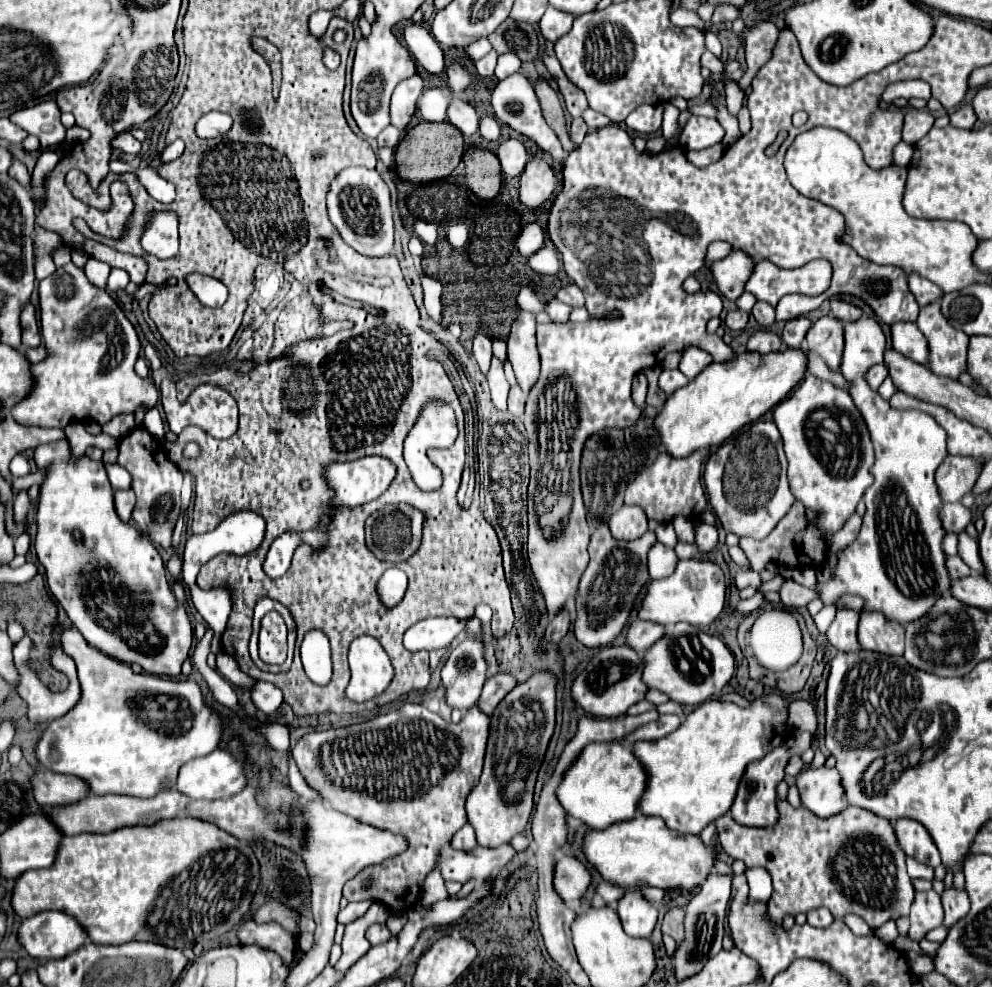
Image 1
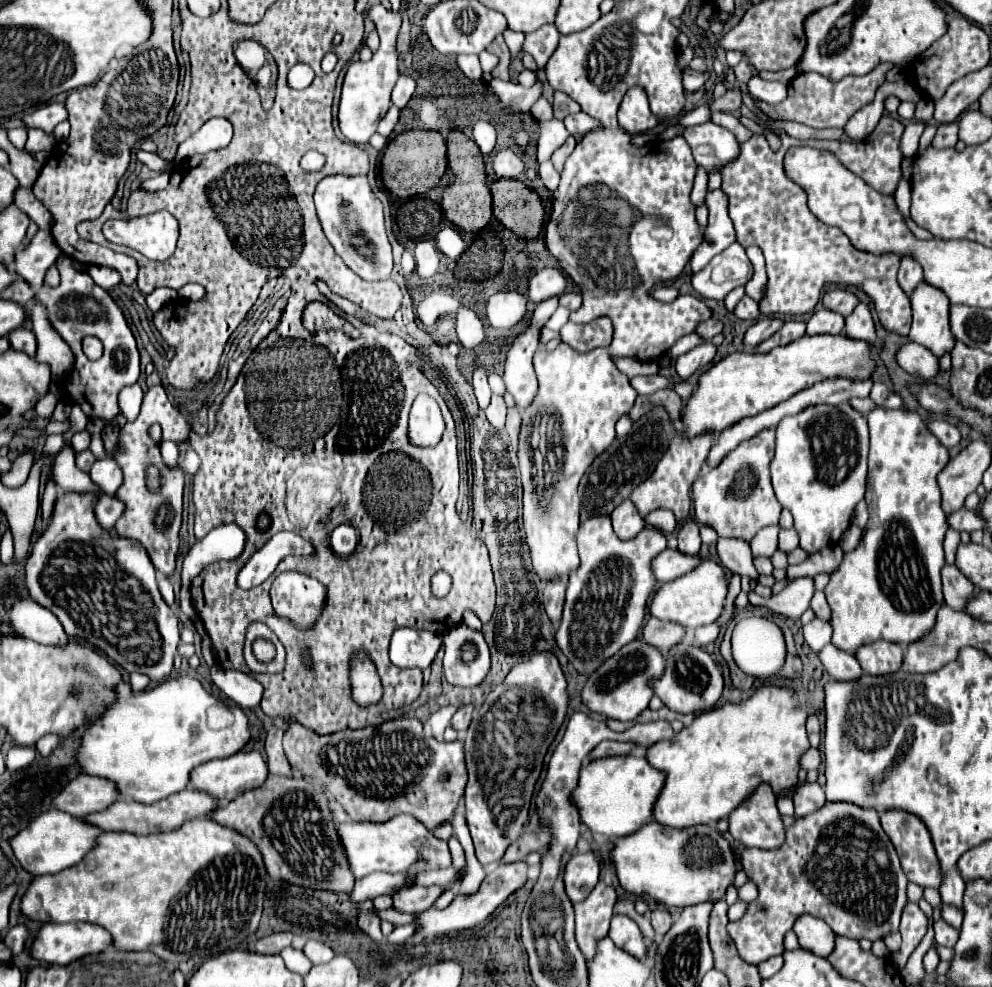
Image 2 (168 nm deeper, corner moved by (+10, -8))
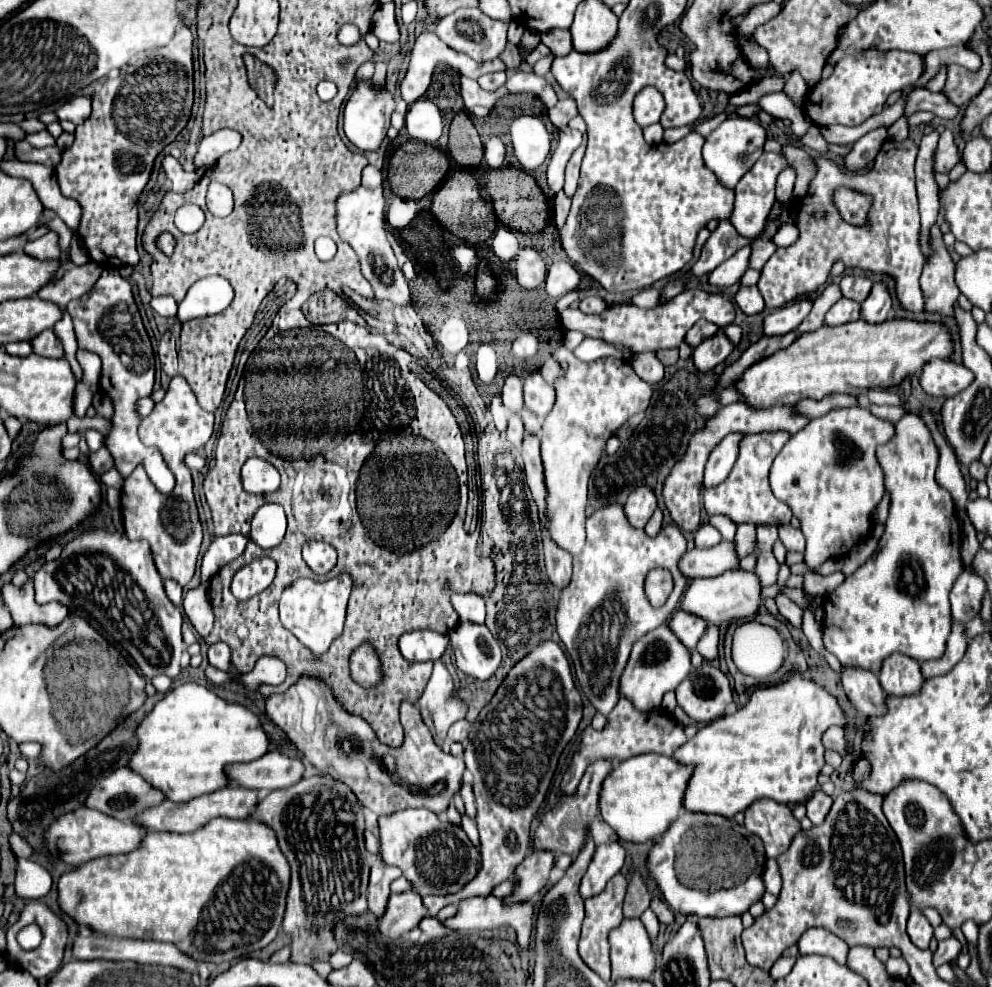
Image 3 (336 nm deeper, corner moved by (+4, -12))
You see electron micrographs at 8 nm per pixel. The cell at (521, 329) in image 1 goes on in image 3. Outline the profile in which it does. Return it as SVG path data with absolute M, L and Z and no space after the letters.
M534 372L528 378L524 378L524 404L532 414L546 416L552 410L554 400L554 388L546 384L540 372Z

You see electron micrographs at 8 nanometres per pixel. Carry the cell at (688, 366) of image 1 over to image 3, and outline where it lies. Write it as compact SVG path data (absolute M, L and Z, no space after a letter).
M720 328L714 336L706 338L706 342L702 342L698 348L694 348L694 364L700 372L708 372L714 366L722 364L730 356L732 350L734 350L734 344Z

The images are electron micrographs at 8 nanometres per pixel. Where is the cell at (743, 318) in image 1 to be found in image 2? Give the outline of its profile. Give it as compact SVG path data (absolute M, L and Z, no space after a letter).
M710 318L710 320L702 322L702 324L698 326L698 330L696 330L696 332L698 332L704 340L712 340L716 334L720 334L720 332L722 332L722 328L724 328L724 324L722 324L720 320Z

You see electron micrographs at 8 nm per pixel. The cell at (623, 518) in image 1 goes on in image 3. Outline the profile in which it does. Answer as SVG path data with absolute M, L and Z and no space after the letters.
M646 484L634 488L634 492L630 492L630 496L628 496L628 502L624 504L630 524L640 530L646 526L646 522L650 520L650 516L656 508L658 508L658 498L656 498L654 490Z

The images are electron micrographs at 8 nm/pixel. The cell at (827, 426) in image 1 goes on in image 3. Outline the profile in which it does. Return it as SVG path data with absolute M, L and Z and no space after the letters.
M850 406L832 410L826 416L814 418L810 426L794 434L770 468L770 486L776 498L786 502L794 516L802 524L806 536L806 558L804 562L814 570L830 558L848 554L862 538L872 530L872 514L884 496L884 472L876 458L876 448L886 444L894 436L894 424L876 418L864 406Z

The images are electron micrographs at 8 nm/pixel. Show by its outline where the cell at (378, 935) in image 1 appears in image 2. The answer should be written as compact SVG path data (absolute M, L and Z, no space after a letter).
M366 900L366 902L360 902L358 904L358 930L364 932L366 936L370 936L374 942L380 942L384 936L380 932L380 918L372 912L374 906L372 906L372 900Z

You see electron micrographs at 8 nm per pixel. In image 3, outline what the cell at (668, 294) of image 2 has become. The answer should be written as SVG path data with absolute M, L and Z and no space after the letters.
M654 288L640 290L638 294L632 296L632 302L640 308L654 308L658 304L658 290L654 290Z

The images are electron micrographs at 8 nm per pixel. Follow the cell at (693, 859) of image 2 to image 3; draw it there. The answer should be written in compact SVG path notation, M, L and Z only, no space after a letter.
M684 810L648 854L648 870L674 912L692 916L734 916L762 900L764 844L732 818Z

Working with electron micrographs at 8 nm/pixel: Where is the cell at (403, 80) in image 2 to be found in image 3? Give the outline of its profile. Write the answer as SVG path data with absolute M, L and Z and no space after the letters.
M422 32L418 38L416 38L416 42L414 42L414 46L412 46L412 50L410 50L410 64L408 64L408 70L406 70L406 76L402 78L402 82L400 82L400 92L402 92L402 98L408 102L408 104L412 104L412 102L416 102L418 98L422 98L424 96L424 92L428 90L428 86L430 86L430 78L432 78L432 72L434 72L434 68L440 64L445 64L449 68L456 70L460 75L465 75L466 77L473 78L477 80L484 72L495 72L506 70L505 64L499 58L495 60L491 60L488 62L483 62L481 65L474 60L470 60L468 56L464 56L464 54L458 54L456 50L452 50L452 48L448 48L434 32Z

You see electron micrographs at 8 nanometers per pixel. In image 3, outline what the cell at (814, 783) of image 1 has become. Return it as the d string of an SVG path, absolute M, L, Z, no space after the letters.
M816 790L814 796L806 800L806 810L808 810L806 816L812 820L812 824L822 824L826 814L830 812L830 806L832 806L832 798L822 790Z

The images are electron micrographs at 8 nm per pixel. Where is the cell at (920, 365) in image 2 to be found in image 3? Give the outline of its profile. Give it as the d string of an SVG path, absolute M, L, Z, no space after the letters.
M930 360L920 372L920 384L926 394L950 398L974 382L974 374L952 360Z

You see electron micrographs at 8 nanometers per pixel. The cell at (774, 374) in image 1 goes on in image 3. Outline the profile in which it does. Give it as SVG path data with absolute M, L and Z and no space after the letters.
M892 318L882 324L870 324L866 320L854 320L840 326L822 326L814 332L800 334L788 348L774 352L762 362L750 366L744 376L734 384L750 406L774 406L794 404L800 398L824 398L826 394L854 394L864 396L872 388L894 388L910 374L918 374L932 358L946 360L954 352L952 338L940 322L916 322L908 318Z

